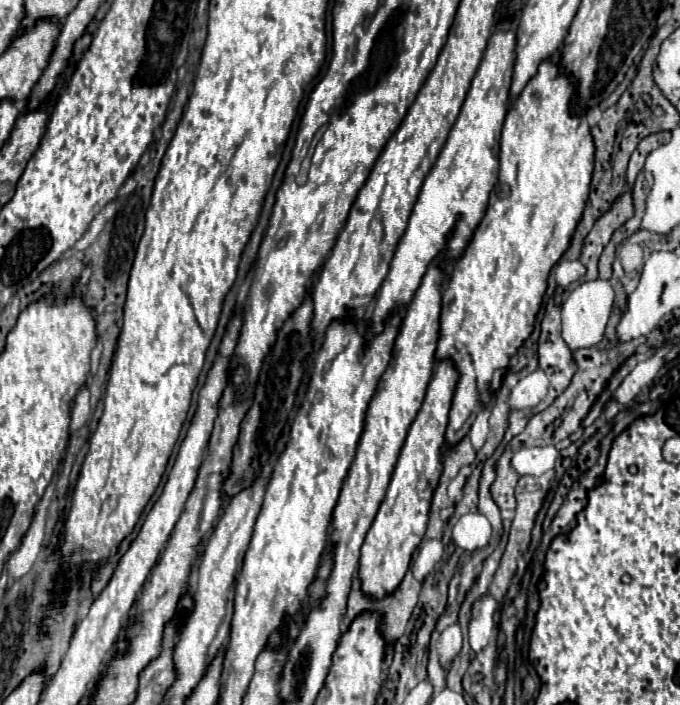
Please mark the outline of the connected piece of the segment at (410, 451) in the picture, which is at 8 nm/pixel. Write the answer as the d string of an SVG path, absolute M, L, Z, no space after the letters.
M440 361L436 365L436 371L428 385L422 409L418 411L414 423L408 429L408 435L402 445L398 463L394 467L386 497L380 503L378 515L364 539L358 577L362 583L362 593L370 601L380 601L398 589L398 585L402 583L410 567L412 553L416 551L416 547L420 545L424 537L426 523L428 523L428 511L430 511L430 499L442 473L444 431L448 425L448 411L450 411L450 401L454 395L456 377L458 377L456 369L452 367L450 361Z

